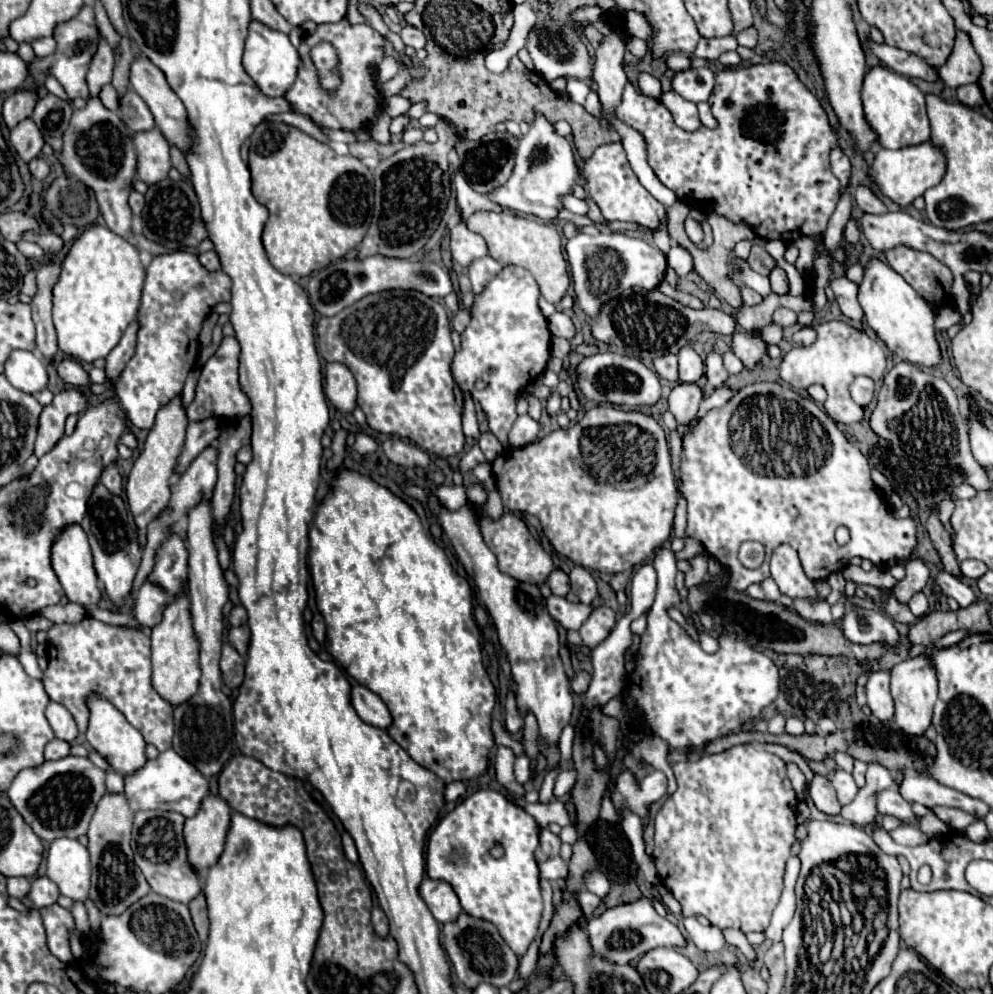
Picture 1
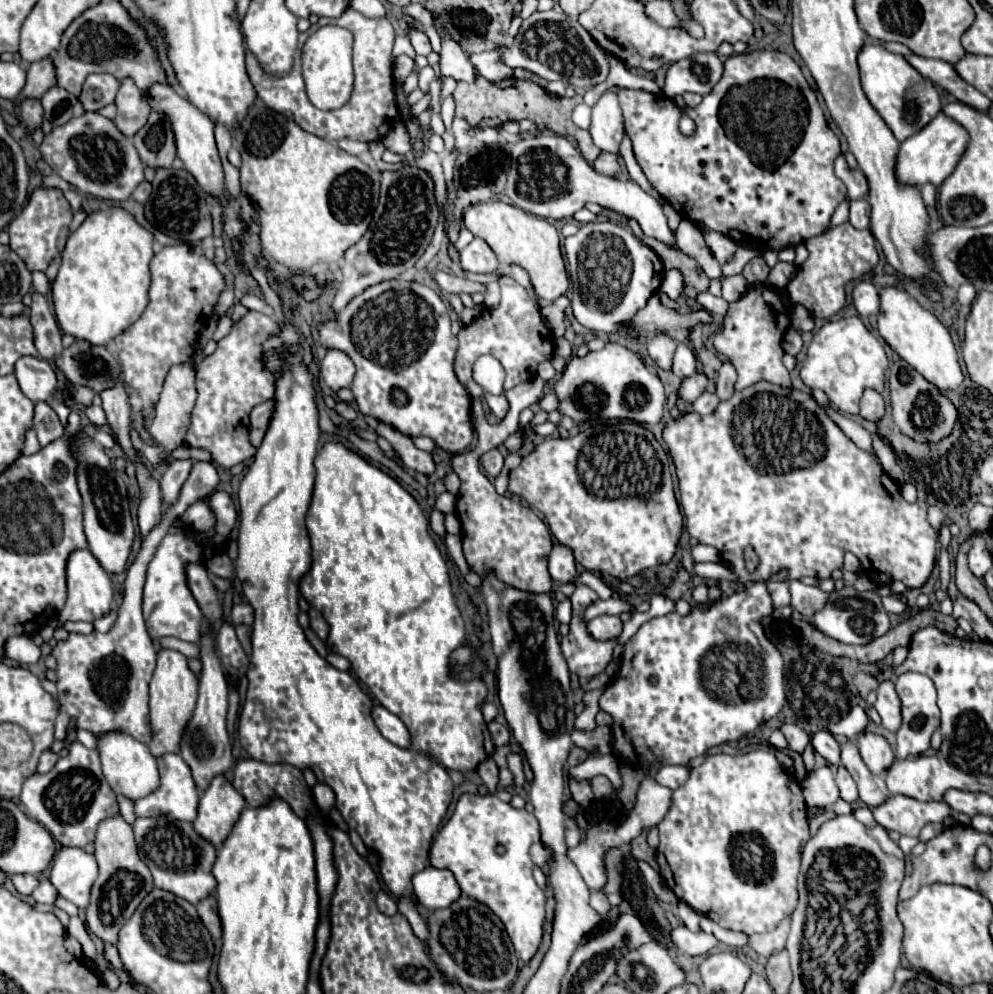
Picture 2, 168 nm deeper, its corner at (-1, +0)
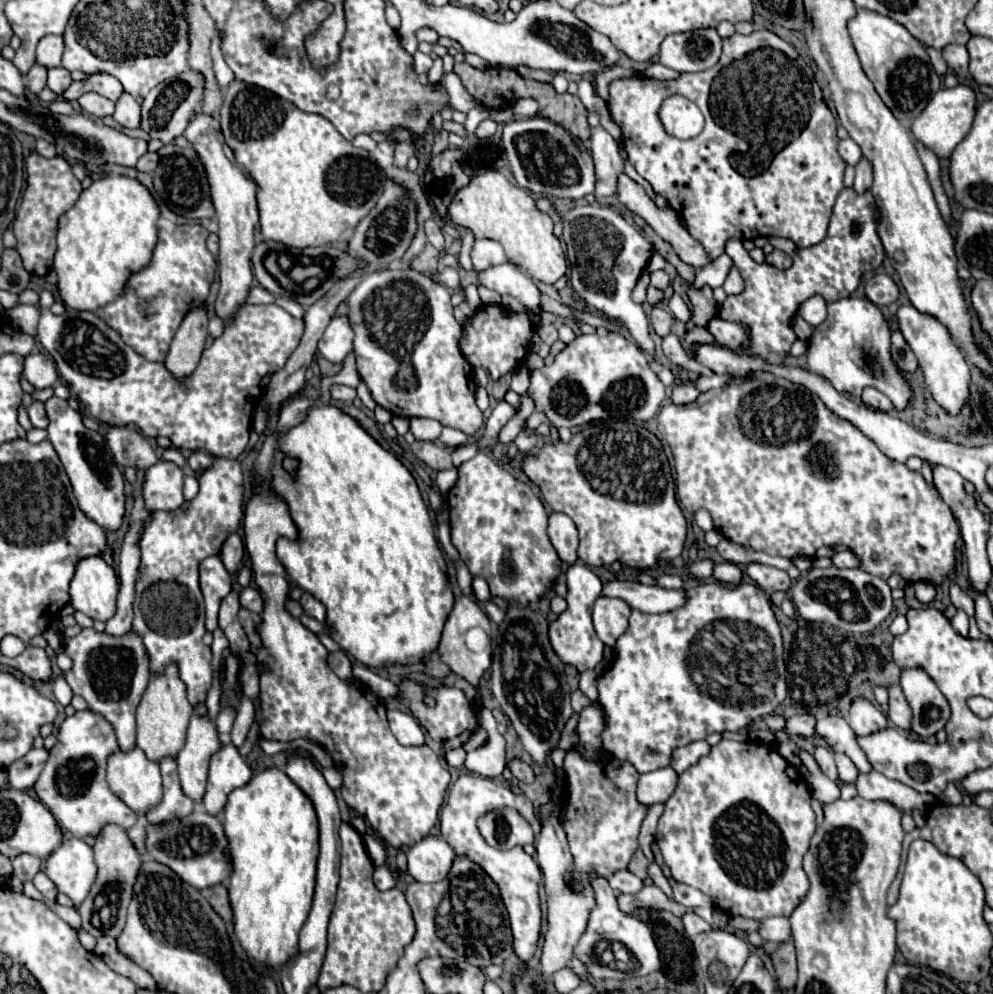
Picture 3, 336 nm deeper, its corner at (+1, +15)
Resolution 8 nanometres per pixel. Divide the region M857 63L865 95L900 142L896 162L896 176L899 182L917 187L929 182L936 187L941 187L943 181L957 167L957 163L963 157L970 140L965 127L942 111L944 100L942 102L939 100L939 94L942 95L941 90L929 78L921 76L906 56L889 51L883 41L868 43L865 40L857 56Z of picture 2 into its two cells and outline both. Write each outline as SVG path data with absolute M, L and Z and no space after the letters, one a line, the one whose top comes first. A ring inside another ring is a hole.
M865 40L857 63L865 95L900 143L925 128L942 111L941 90L929 78L921 76L906 56L889 51L883 41L868 43Z
M940 111L925 128L900 143L896 162L896 176L899 182L917 187L929 182L941 187L963 157L969 140L965 127Z

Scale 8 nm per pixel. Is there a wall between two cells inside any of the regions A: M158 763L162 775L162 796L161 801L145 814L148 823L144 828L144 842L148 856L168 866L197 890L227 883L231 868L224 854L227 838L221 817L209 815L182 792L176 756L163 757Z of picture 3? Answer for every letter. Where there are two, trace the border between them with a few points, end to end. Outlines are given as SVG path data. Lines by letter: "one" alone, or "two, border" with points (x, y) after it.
A: two, border (197, 806), (185, 816), (163, 820), (160, 823), (148, 822)

